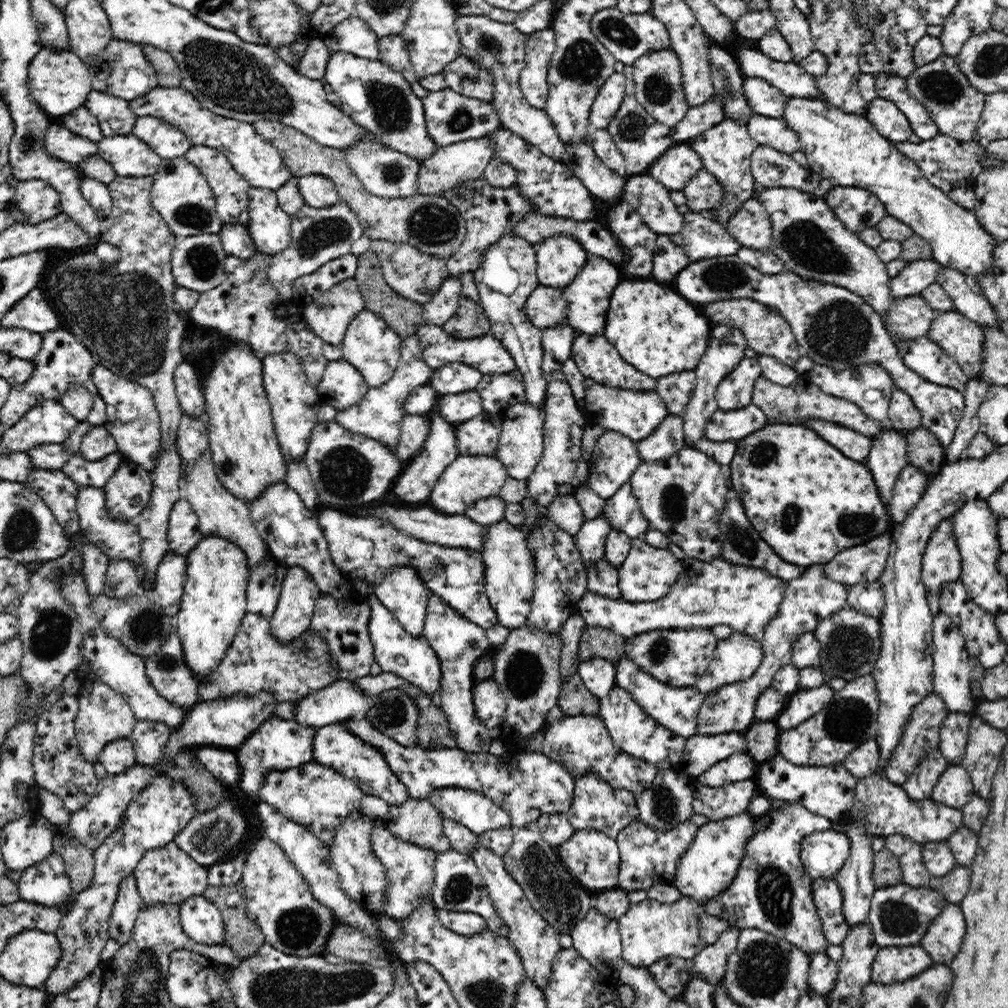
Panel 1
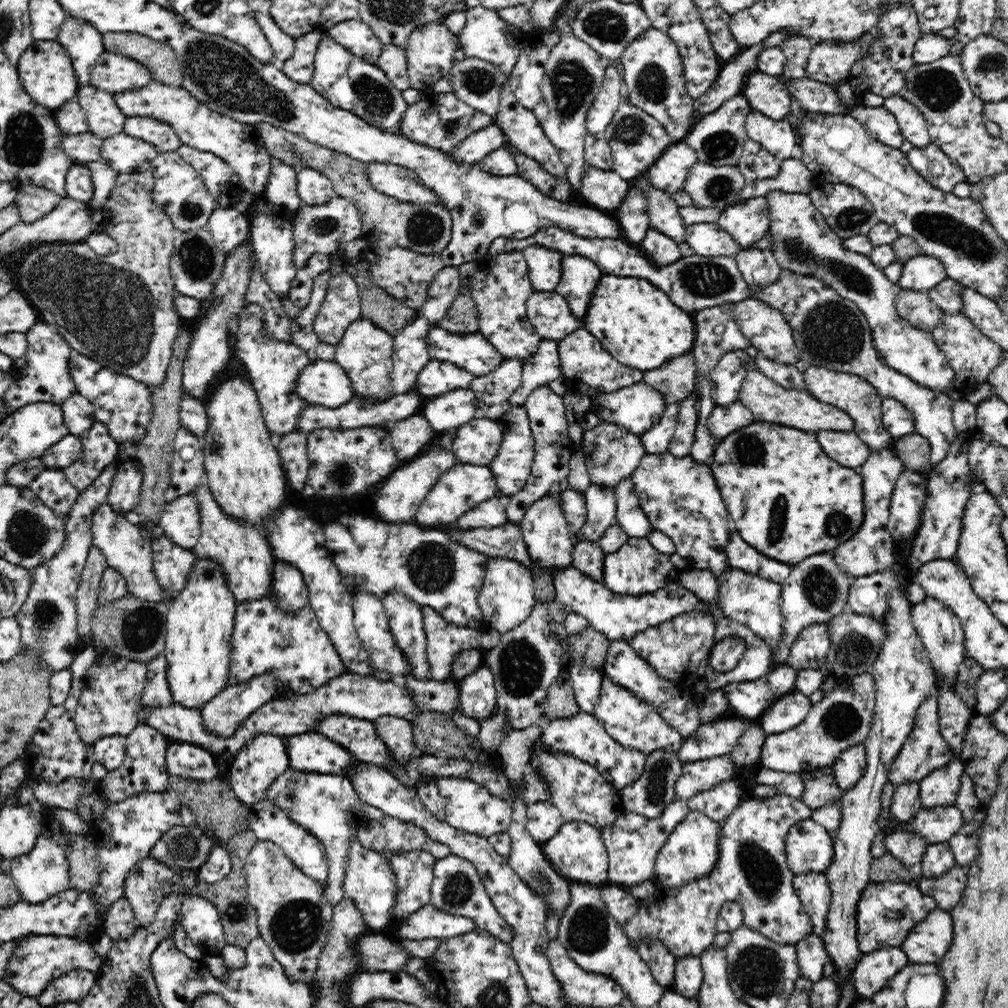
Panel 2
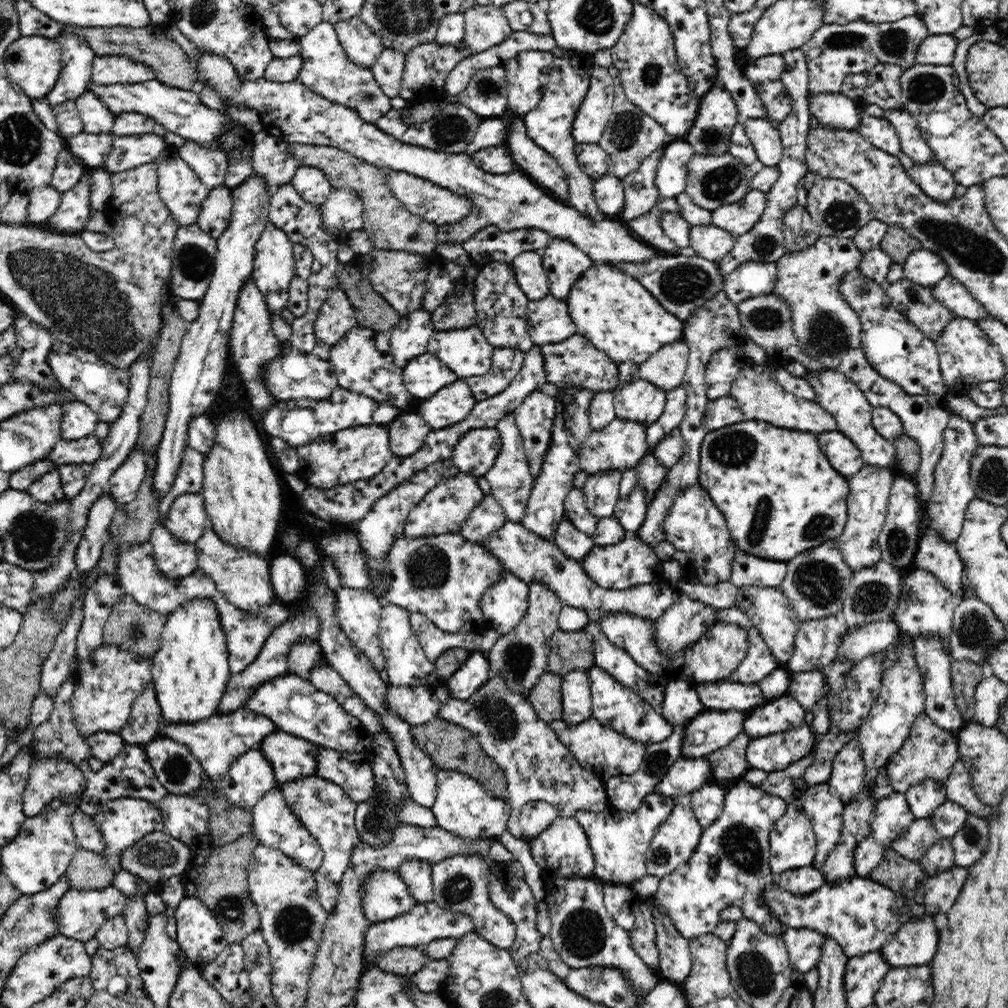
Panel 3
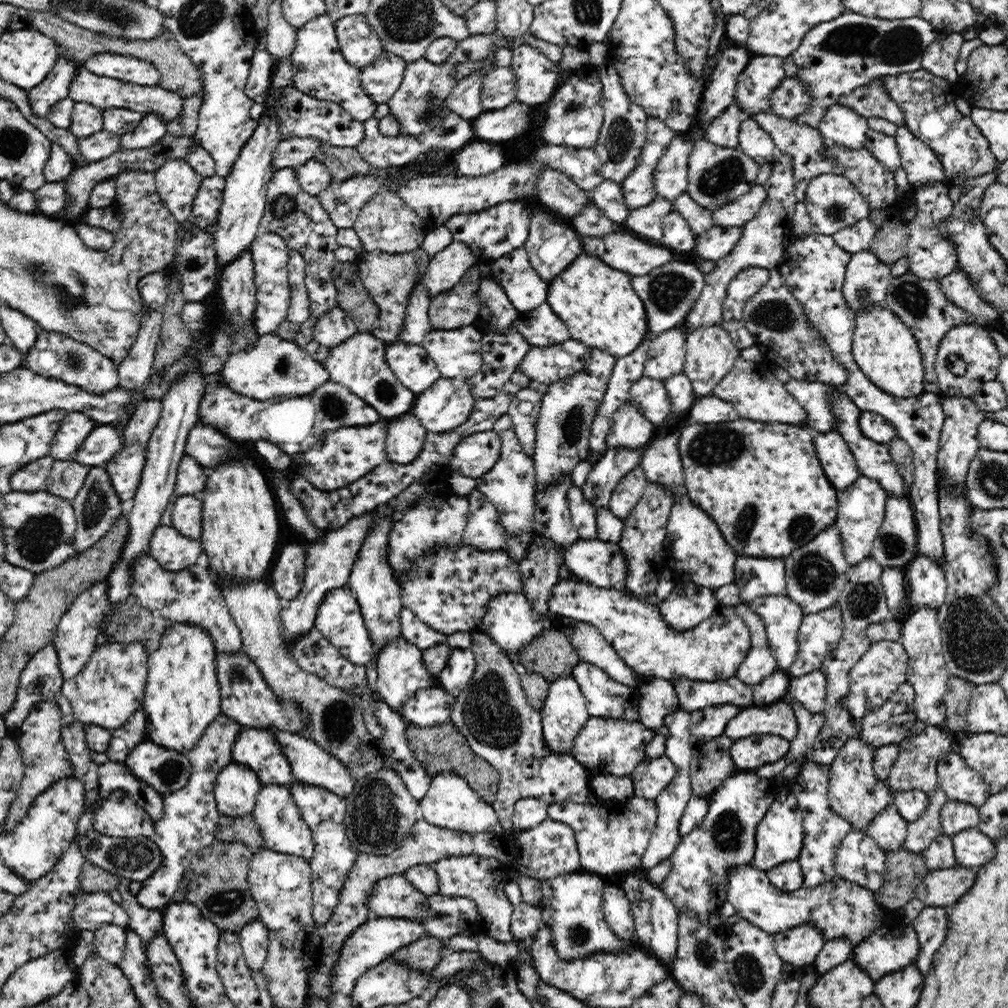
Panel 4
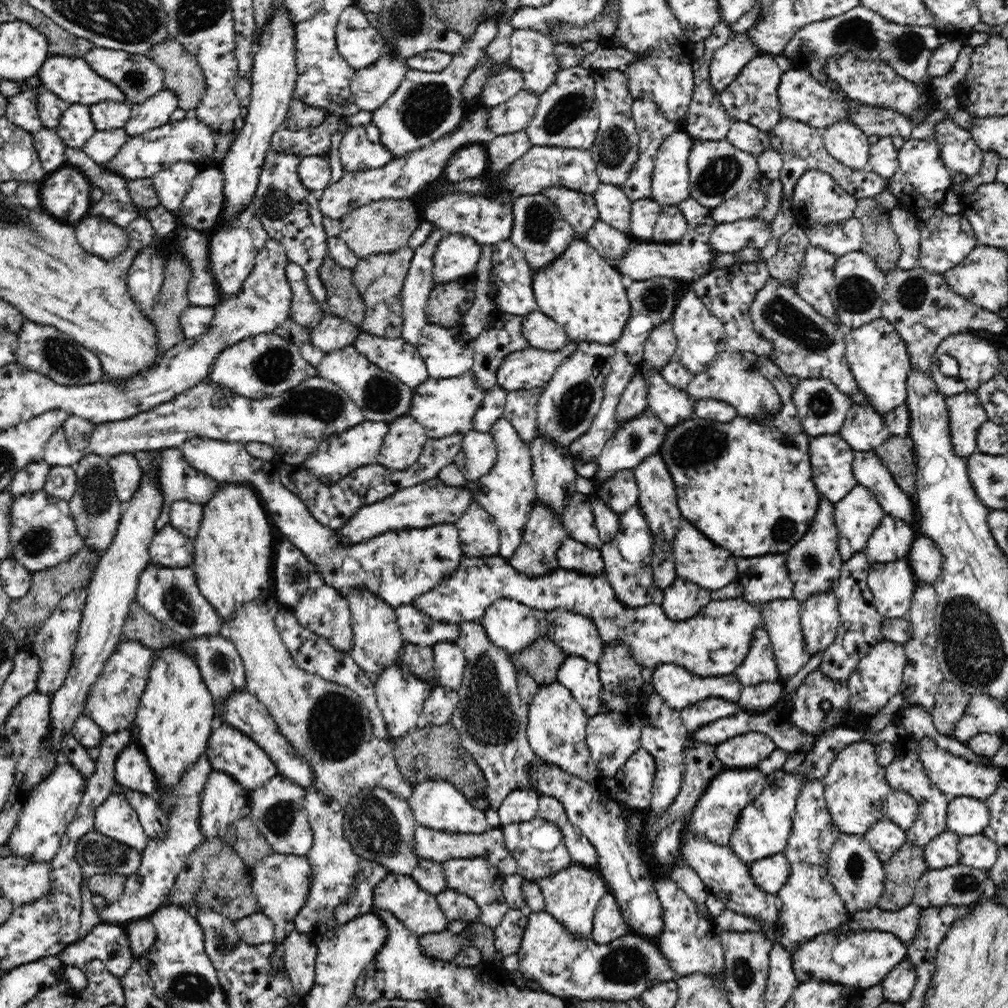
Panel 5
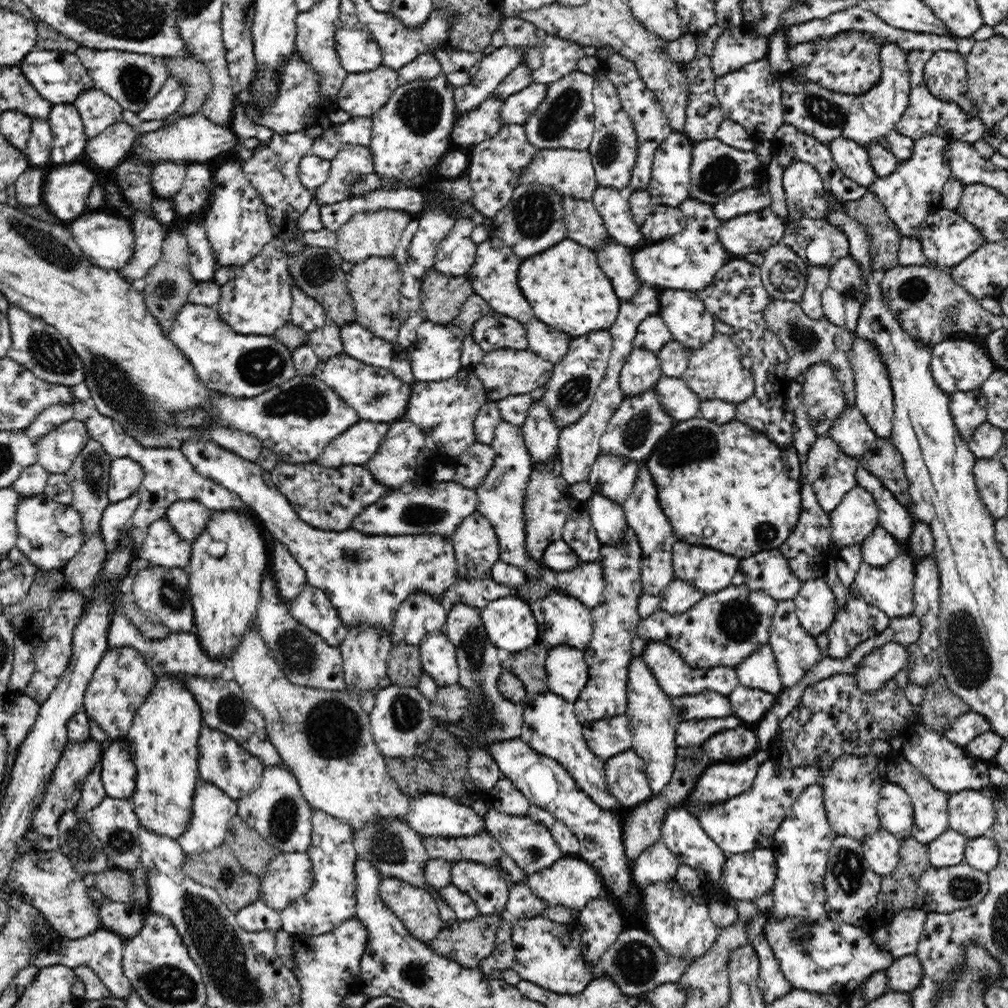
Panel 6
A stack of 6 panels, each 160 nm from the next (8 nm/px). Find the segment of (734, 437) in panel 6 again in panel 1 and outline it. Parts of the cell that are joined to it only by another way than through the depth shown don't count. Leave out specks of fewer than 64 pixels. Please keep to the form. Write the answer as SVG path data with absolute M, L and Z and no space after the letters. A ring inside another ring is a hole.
M766 424L742 438L725 473L755 532L790 564L825 565L842 550L892 530L865 464L842 455L804 424Z

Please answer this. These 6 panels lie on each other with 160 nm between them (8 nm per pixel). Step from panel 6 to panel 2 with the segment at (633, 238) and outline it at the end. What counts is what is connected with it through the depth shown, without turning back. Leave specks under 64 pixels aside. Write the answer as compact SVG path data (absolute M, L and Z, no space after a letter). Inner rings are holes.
M588 166L582 177L582 194L580 197L586 205L593 206L605 213L614 212L622 205L622 202L624 202L626 196L629 194L629 184L630 181L624 180L614 170L602 170Z

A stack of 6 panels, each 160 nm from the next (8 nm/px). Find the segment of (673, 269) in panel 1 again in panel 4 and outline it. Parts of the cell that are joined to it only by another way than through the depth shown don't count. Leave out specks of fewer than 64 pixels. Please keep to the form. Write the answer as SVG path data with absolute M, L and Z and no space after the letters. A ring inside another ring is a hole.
M658 197L646 206L631 209L622 228L634 232L640 239L659 242L664 216L672 210L672 202ZM588 204L588 206L575 216L570 225L582 237L605 237L610 233L618 232L621 226L610 220L604 213L596 207L596 205Z

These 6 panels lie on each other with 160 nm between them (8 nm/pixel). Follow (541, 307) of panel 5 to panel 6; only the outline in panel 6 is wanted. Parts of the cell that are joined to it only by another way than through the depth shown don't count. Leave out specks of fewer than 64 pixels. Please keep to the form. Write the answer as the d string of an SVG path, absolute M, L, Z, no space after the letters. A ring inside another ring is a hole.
M568 237L540 254L520 259L516 274L534 318L572 338L590 330L609 330L618 316L620 301L598 264L596 253Z

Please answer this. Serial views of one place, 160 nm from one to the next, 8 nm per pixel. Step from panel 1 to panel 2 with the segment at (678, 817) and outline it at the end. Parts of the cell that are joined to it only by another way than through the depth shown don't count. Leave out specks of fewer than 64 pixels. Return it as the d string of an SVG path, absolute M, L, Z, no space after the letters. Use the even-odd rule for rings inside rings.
M654 750L647 755L647 762L642 768L642 774L628 786L618 789L624 810L645 816L646 818L658 818L660 812L668 802L676 797L674 794L674 782L682 774L681 760L677 753L667 750Z

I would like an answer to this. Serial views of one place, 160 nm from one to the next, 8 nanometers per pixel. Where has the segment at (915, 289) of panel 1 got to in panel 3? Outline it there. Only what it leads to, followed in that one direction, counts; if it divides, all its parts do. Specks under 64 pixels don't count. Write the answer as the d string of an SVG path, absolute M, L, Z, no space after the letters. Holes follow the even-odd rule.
M924 247L911 252L903 262L904 277L916 284L933 287L948 275L946 261Z

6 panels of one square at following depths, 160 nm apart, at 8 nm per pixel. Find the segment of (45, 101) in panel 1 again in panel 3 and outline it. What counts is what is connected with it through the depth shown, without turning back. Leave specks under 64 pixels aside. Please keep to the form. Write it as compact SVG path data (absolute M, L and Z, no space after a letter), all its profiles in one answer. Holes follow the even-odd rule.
M20 36L8 47L5 68L10 81L21 88L23 97L44 99L63 68L60 43L46 36Z

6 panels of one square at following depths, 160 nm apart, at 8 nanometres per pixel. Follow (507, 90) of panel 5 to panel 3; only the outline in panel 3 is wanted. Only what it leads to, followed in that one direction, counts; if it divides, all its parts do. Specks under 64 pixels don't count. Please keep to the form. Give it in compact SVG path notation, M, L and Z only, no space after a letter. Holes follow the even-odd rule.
M502 65L478 71L458 94L459 102L483 118L500 117L508 110L507 74Z

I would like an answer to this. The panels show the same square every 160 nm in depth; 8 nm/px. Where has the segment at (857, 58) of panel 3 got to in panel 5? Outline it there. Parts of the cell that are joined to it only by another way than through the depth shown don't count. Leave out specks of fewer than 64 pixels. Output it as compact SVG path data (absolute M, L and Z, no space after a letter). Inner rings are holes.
M860 4L834 18L818 20L818 22L810 22L810 24L802 26L786 42L782 54L791 63L791 69L808 70L814 78L824 84L830 84L826 73L822 73L824 62L828 58L854 52L862 59L880 60L890 66L898 75L924 90L924 95L928 96L928 100L922 100L920 106L914 110L914 113L922 113L925 118L930 113L936 112L936 110L943 110L945 117L941 122L952 121L956 123L956 127L960 127L960 129L964 129L971 134L975 116L964 109L957 99L959 86L971 66L971 61L966 58L965 54L962 55L966 52L961 52L953 70L948 74L934 77L927 73L932 54L938 50L939 46L946 44L950 40L935 26L918 27L896 24Z

